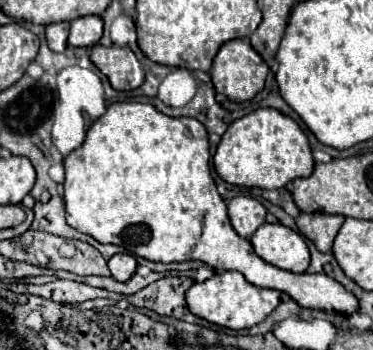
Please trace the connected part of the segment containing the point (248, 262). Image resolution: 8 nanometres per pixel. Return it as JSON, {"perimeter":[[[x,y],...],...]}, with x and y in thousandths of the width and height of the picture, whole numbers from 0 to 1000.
{"perimeter":[[[298,294],[233,374],[223,414],[174,449],[174,586],[180,637],[217,666],[255,677],[265,694],[303,694],[340,723],[399,746],[464,751],[528,740],[571,769],[641,774],[689,820],[743,826],[791,854],[807,877],[866,883],[877,894],[952,894],[957,854],[877,786],[780,780],[710,751],[684,729],[668,683],[630,666],[609,620],[609,580],[582,551],[560,483],[560,391],[544,351],[512,334],[448,334],[405,294]]]}

